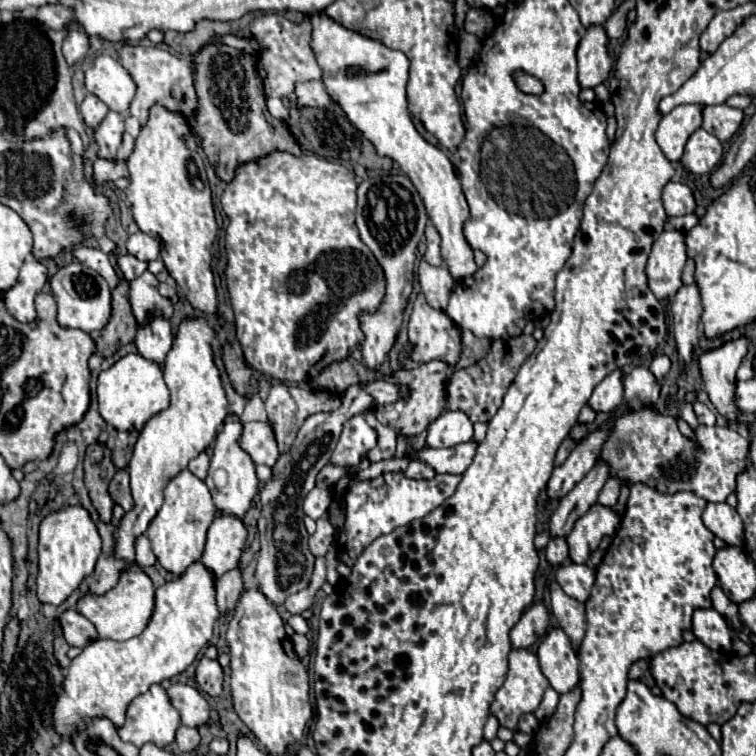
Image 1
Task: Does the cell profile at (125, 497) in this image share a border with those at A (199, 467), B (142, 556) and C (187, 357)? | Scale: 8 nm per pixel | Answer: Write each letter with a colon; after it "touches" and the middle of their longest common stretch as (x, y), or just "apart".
A: apart
B: apart
C: touches (130, 489)

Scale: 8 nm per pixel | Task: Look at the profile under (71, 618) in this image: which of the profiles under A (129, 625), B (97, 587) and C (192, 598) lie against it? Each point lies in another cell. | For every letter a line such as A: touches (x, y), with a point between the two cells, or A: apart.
A: touches (89, 621)
B: apart
C: touches (90, 643)

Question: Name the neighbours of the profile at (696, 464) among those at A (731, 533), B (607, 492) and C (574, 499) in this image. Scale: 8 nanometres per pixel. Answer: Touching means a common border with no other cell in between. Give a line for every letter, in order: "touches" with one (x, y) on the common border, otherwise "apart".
A: touches (717, 502)
B: touches (617, 477)
C: touches (608, 464)

